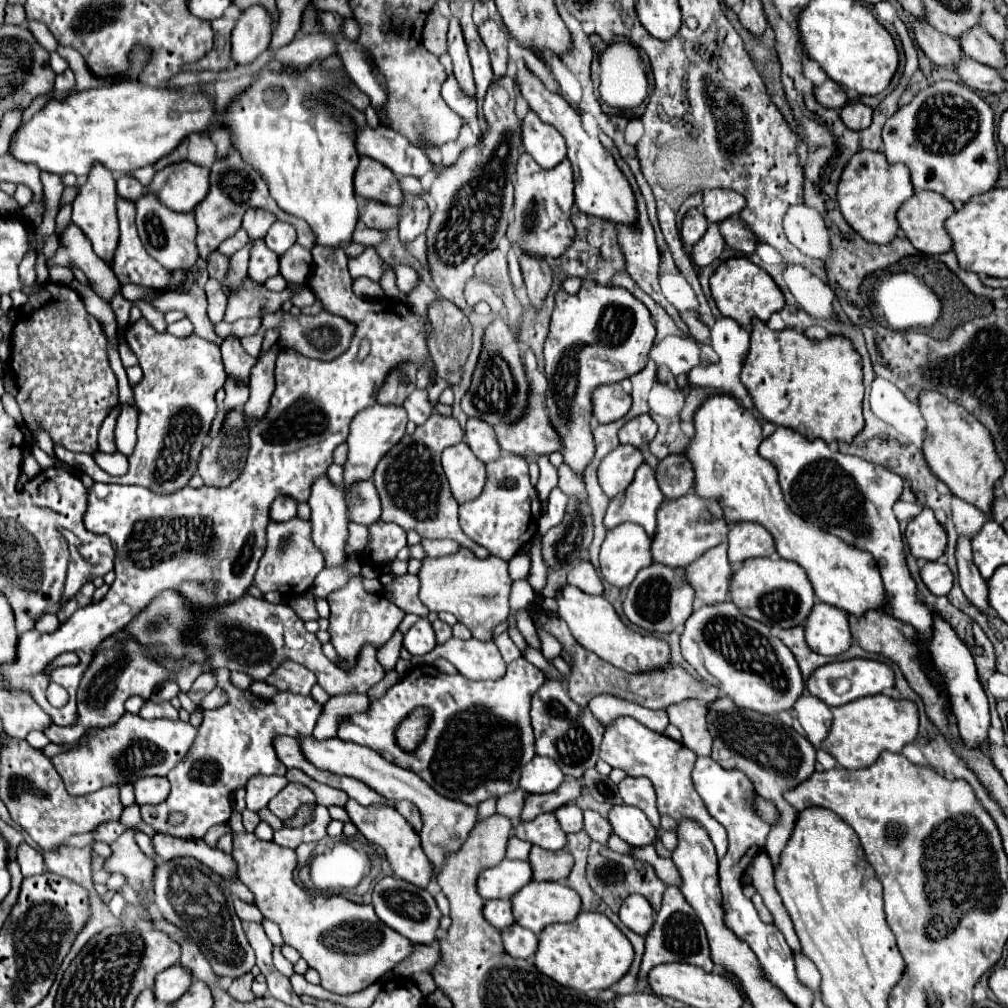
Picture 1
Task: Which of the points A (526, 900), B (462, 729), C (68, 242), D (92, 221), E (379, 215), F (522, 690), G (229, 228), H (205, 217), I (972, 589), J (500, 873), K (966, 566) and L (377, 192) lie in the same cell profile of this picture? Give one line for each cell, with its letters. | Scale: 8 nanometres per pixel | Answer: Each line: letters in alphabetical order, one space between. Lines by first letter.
A
B F
C
D
E
G H
I K
J
L

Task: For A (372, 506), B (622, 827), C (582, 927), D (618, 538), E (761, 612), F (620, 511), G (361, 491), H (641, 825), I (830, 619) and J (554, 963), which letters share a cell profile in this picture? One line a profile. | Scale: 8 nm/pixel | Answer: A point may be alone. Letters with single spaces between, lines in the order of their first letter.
A G
B H
C J
D
E
F
I

